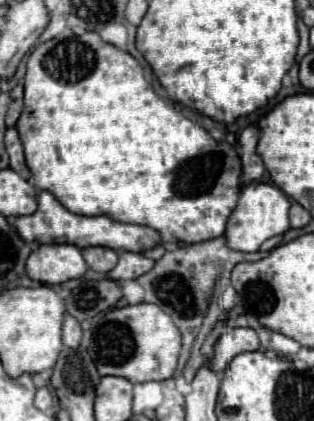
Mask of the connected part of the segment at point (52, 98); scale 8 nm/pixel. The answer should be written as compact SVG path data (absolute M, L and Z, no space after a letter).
M88 31L76 39L68 39L68 41L46 41L42 45L38 45L34 49L34 53L28 59L28 71L24 77L24 109L22 115L16 123L22 145L24 145L24 155L26 155L26 165L32 173L34 185L38 189L50 191L54 197L58 197L58 201L70 209L76 215L108 215L114 221L120 223L134 223L134 225L146 225L152 227L156 231L160 231L162 239L168 243L176 243L176 241L184 241L184 243L202 243L208 239L216 239L220 235L224 235L226 231L226 223L228 217L232 213L232 209L238 203L238 195L240 195L240 157L236 153L236 147L226 143L226 141L216 141L212 139L212 135L196 121L188 119L188 117L179 109L177 105L166 103L160 95L154 93L154 89L150 87L150 83L144 79L144 71L140 67L140 63L126 51L116 49L112 45L106 45L100 41L100 35L94 31Z

